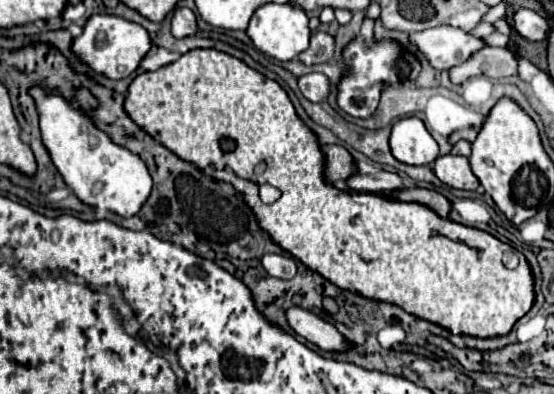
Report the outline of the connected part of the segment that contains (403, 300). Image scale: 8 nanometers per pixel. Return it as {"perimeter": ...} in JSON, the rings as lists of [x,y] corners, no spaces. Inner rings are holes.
{"perimeter":[[[191,50],[191,52],[183,54],[179,60],[167,64],[167,66],[161,66],[161,68],[157,68],[153,72],[141,72],[129,84],[127,98],[125,98],[125,112],[127,112],[127,116],[131,116],[131,120],[143,132],[147,132],[151,138],[155,138],[155,142],[167,146],[173,154],[177,154],[185,162],[195,164],[207,176],[211,176],[211,178],[215,178],[219,182],[229,182],[245,198],[245,202],[251,206],[251,210],[255,212],[255,216],[259,220],[259,226],[273,238],[273,242],[277,242],[293,258],[301,260],[307,268],[319,272],[323,278],[327,278],[329,282],[333,282],[335,286],[339,286],[343,290],[355,292],[355,294],[371,298],[371,300],[381,300],[381,302],[395,304],[395,306],[403,308],[405,312],[409,312],[409,314],[413,314],[417,318],[423,318],[423,320],[429,320],[429,322],[433,322],[433,324],[437,324],[441,328],[447,328],[451,334],[465,334],[465,336],[479,336],[479,338],[493,338],[493,336],[507,334],[513,328],[513,324],[521,316],[525,316],[529,312],[529,308],[533,306],[533,298],[535,298],[533,296],[533,276],[531,276],[531,270],[527,266],[525,256],[519,254],[519,266],[513,268],[513,270],[507,270],[503,266],[503,262],[501,262],[503,252],[511,250],[509,244],[499,242],[497,238],[493,238],[491,234],[487,234],[483,230],[469,228],[469,226],[457,224],[457,222],[447,220],[447,218],[439,218],[427,206],[419,206],[419,204],[413,204],[413,202],[397,202],[397,200],[391,200],[387,196],[367,194],[367,192],[365,194],[351,194],[351,192],[345,192],[345,190],[339,190],[335,186],[325,184],[325,178],[323,178],[325,160],[323,160],[323,152],[319,148],[319,142],[317,142],[315,134],[299,120],[299,116],[293,110],[293,104],[291,104],[287,92],[275,80],[265,78],[263,74],[259,74],[253,68],[249,68],[239,58],[233,58],[233,56],[229,56],[225,52],[217,52],[217,50]],[[219,138],[233,138],[237,142],[237,148],[233,152],[221,152],[219,150]],[[265,182],[275,186],[275,188],[279,188],[283,192],[283,196],[277,202],[273,202],[273,204],[261,204],[259,184],[265,184]]]}

